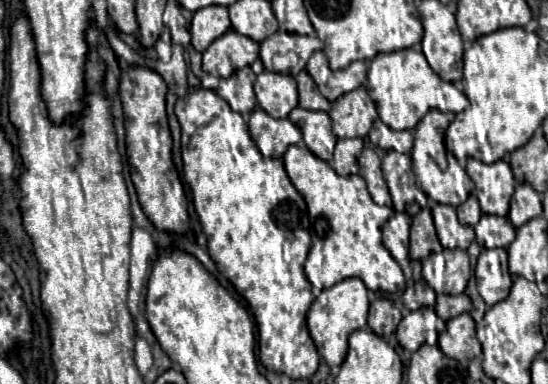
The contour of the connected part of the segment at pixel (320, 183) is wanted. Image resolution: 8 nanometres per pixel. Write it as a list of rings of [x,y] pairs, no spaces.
[[[290,146],[284,154],[284,168],[304,196],[310,214],[312,248],[306,258],[304,270],[312,284],[315,295],[334,286],[336,282],[356,276],[366,288],[374,292],[398,292],[404,288],[404,274],[398,262],[382,246],[382,224],[394,214],[388,206],[378,206],[368,190],[362,176],[340,176],[328,162],[314,156],[304,146]]]

